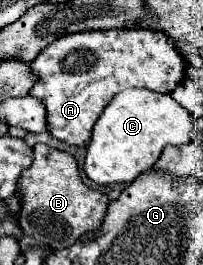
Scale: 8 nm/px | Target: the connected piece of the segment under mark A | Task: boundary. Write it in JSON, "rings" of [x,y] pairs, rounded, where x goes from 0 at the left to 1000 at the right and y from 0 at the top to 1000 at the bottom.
{"rings":[[[537,109],[399,117],[251,162],[153,238],[192,306],[143,358],[202,374],[241,426],[241,494],[340,547],[419,547],[517,396],[606,336],[695,328],[842,351],[911,291],[911,230],[783,117]]]}

